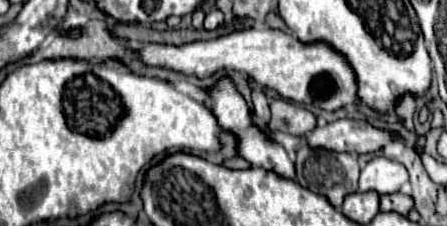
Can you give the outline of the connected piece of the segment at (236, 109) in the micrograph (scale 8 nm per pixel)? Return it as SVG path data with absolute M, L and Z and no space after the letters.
M221 79L219 83L215 83L215 87L209 89L209 97L213 99L213 115L217 117L221 129L233 131L239 139L239 155L243 159L247 159L253 167L261 167L265 171L273 171L283 179L295 179L295 165L291 163L291 159L287 157L285 149L281 145L277 145L275 141L269 141L267 135L253 123L251 119L251 111L245 103L245 99L241 97L241 93L235 89L231 79Z

